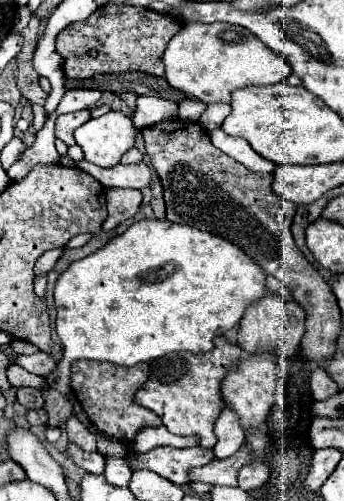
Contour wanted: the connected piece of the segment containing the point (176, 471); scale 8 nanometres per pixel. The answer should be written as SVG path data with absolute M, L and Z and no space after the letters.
M154 447L146 453L128 453L126 463L132 471L136 469L150 469L158 473L160 477L186 485L190 483L186 477L186 471L192 467L200 467L212 461L212 451L202 449L202 447L186 447L186 449L176 449L176 447Z

